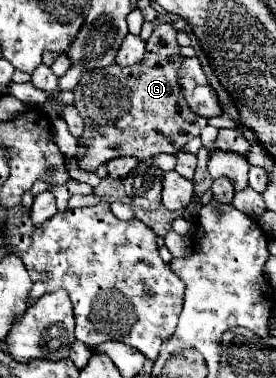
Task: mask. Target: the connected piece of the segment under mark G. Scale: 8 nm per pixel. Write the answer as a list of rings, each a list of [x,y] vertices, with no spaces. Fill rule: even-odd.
[[[158,24],[148,38],[144,58],[134,66],[106,66],[104,70],[82,72],[74,88],[74,106],[84,118],[84,134],[78,140],[76,160],[84,170],[96,170],[100,164],[118,156],[134,156],[138,160],[154,154],[176,154],[188,140],[200,136],[208,124],[200,114],[192,114],[178,84],[178,70],[184,62],[176,28]]]

